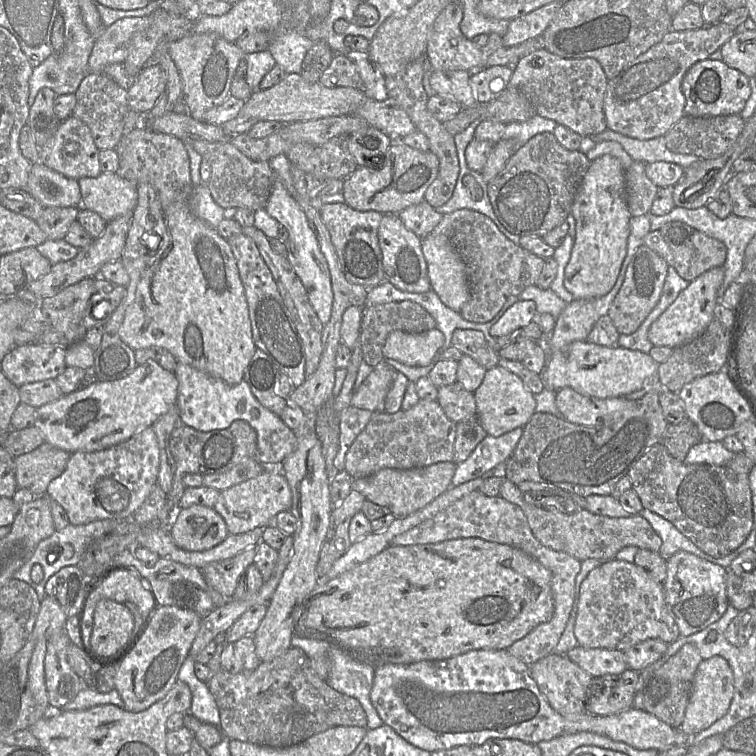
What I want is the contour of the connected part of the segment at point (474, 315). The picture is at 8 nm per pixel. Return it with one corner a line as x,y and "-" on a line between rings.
470,209
444,214
429,235
440,234
449,238
466,266
471,293
459,312
464,319
475,323
489,322
509,297
519,296
524,290
521,271
530,252
505,237
488,216

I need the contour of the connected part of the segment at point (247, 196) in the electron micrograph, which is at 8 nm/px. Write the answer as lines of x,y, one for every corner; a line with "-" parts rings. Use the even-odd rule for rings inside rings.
204,139
186,140
193,148
206,159
211,166
211,177
207,182
212,198
223,209
249,208
251,210
264,209
272,193
274,183
274,173
269,162
254,161
241,153
230,142
211,142

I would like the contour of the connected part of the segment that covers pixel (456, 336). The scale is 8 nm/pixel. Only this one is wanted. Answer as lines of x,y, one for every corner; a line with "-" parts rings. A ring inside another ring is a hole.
455,329
451,338
451,346
460,350
464,355
470,356
487,370
498,365
500,356
491,348
481,331

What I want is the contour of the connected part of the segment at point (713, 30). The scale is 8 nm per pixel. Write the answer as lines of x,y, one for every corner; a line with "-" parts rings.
720,21
696,30
667,33
659,43
608,80
603,101
608,129
640,140
665,136
685,115
686,100
681,84
687,70
696,62
708,59
737,32

